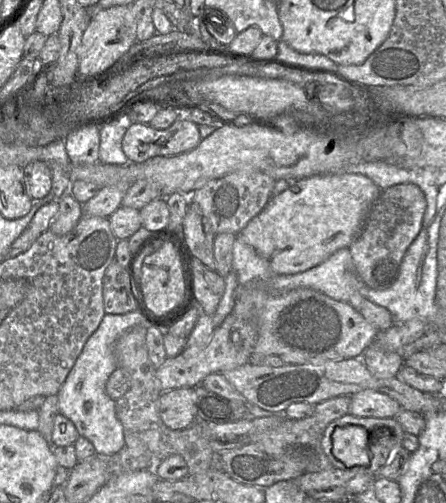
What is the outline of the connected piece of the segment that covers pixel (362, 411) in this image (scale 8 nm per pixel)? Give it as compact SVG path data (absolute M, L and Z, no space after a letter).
M365 389L351 396L349 414L359 417L395 418L401 405L389 395Z

